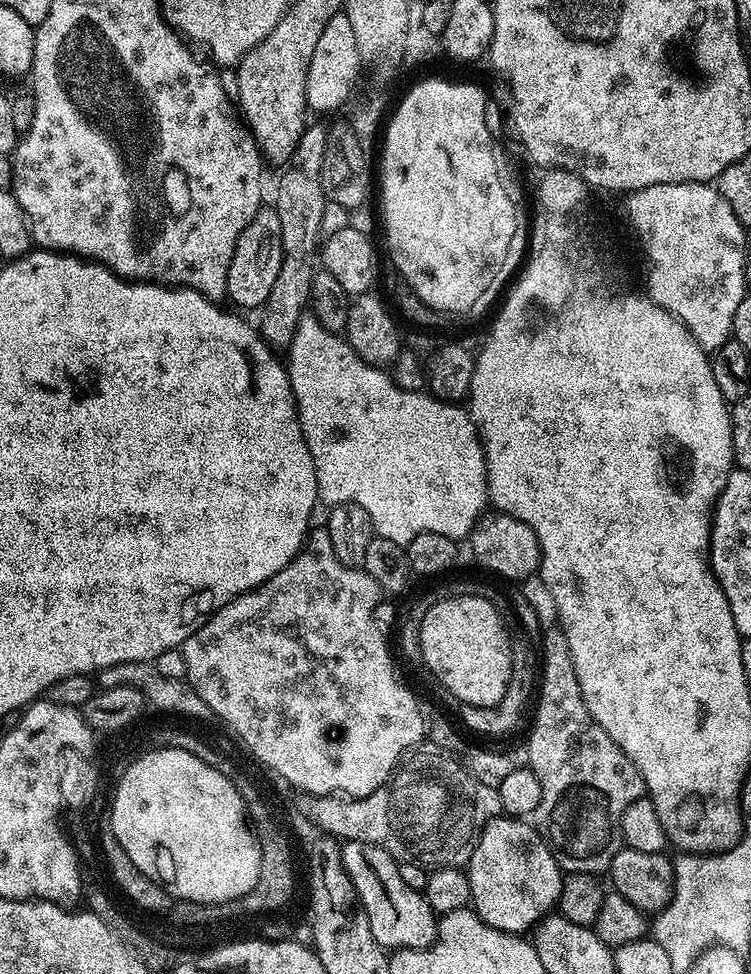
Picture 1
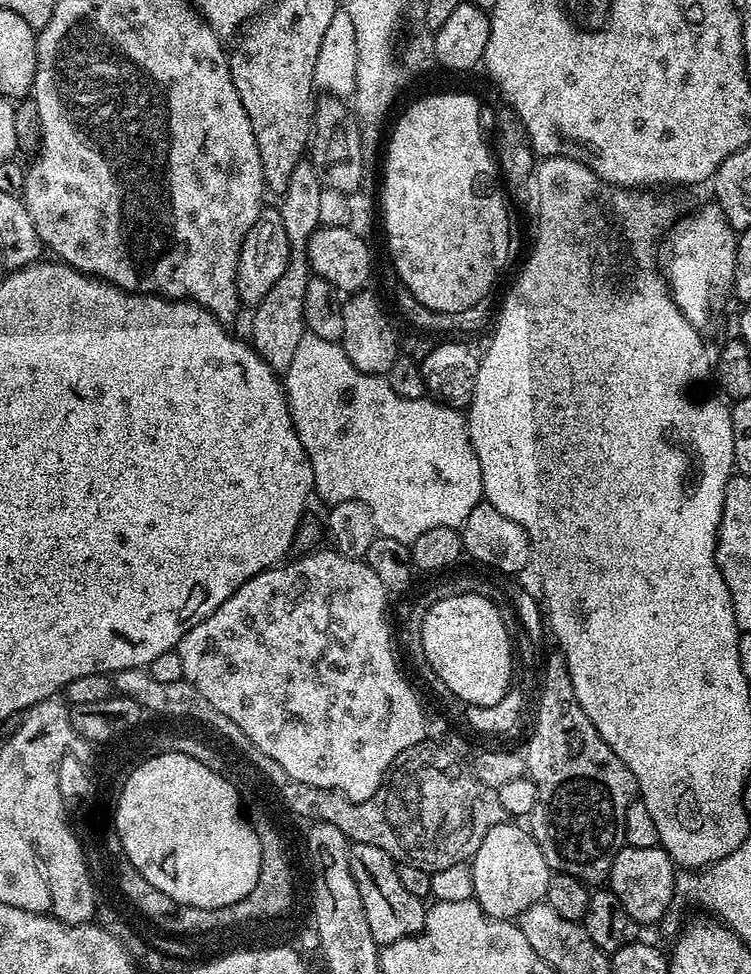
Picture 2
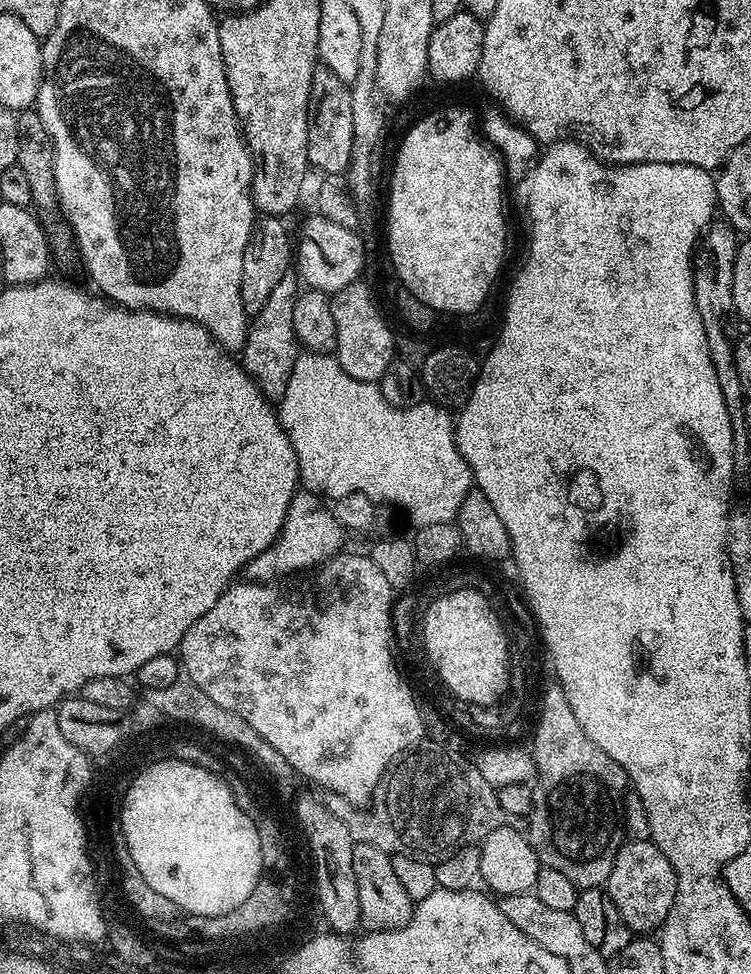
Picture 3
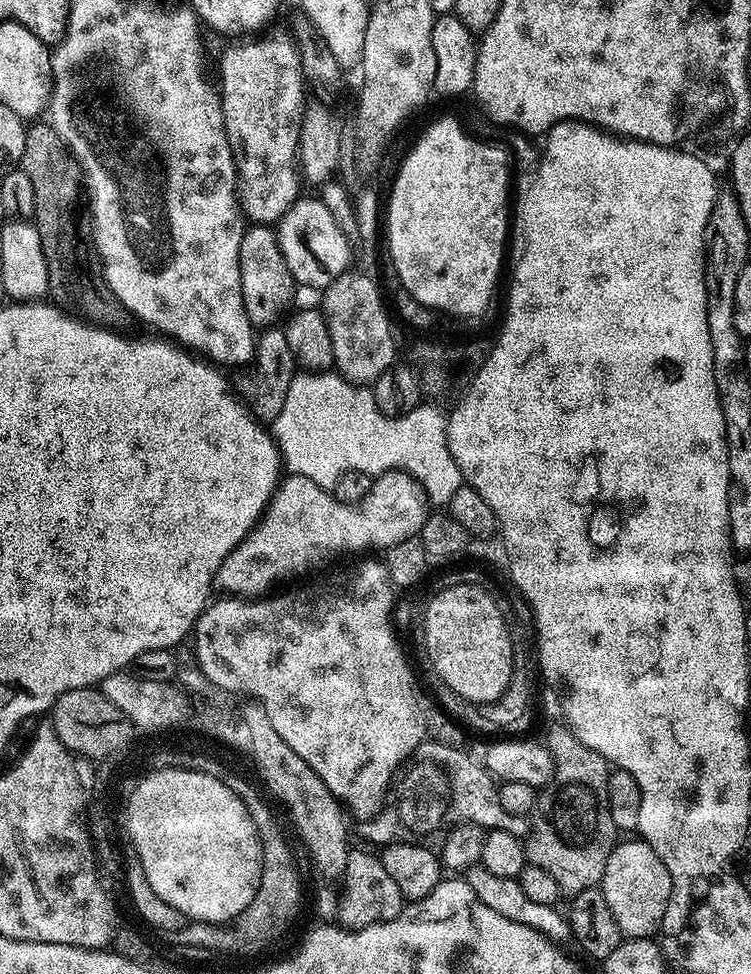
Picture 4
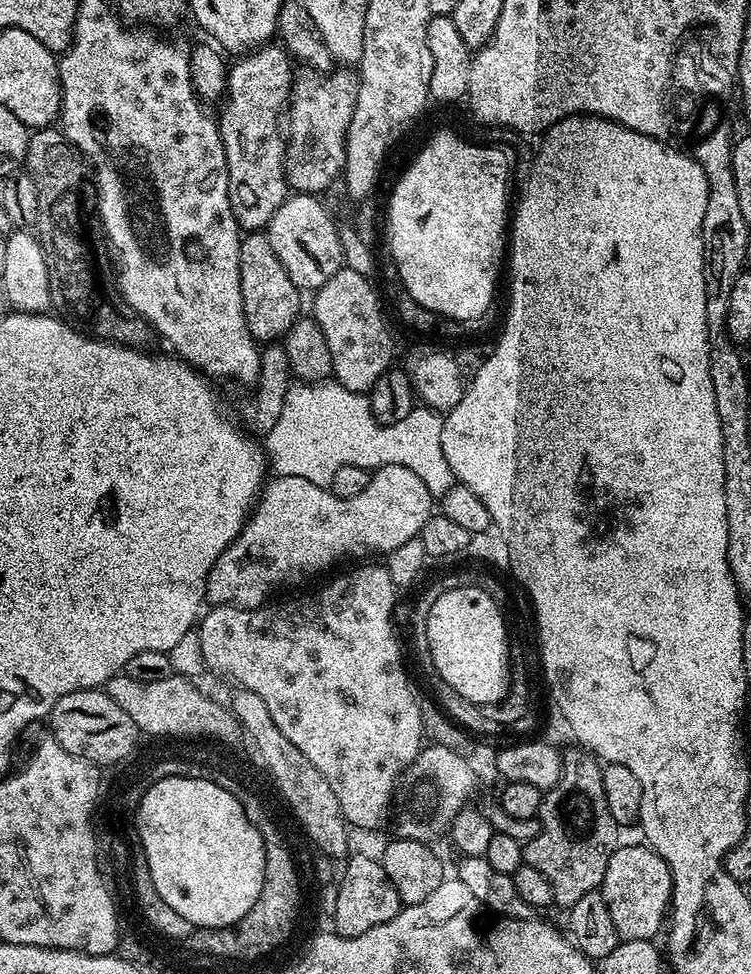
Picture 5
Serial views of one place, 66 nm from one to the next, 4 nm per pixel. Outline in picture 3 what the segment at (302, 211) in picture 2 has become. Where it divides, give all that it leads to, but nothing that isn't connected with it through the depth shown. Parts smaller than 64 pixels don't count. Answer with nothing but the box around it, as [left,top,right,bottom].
[240,274,300,402]

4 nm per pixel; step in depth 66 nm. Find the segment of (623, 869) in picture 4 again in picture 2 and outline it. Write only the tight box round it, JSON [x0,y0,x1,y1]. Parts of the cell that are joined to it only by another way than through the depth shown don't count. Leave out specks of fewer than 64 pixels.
[607,846,677,926]

